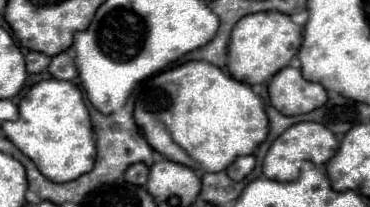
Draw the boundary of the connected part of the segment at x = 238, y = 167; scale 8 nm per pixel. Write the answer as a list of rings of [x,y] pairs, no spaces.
[[[246,155],[246,157],[238,157],[228,169],[228,177],[234,179],[234,181],[242,181],[250,171],[254,169],[254,157],[252,155]]]

